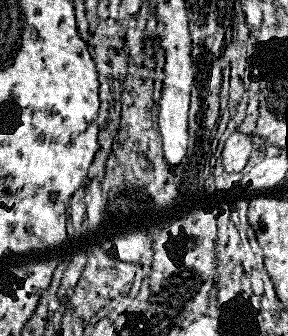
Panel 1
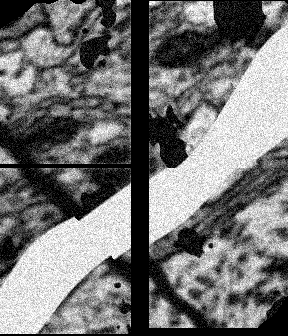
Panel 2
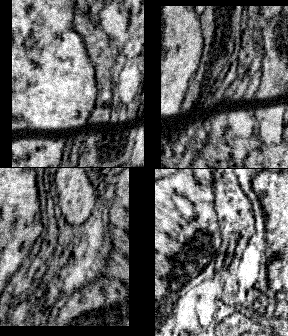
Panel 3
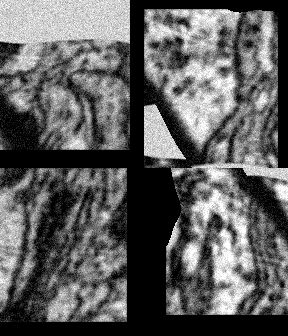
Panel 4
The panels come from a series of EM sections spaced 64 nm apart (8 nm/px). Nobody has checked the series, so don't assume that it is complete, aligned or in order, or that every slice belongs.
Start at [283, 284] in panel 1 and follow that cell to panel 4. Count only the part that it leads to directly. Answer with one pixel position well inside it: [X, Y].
[112, 97]

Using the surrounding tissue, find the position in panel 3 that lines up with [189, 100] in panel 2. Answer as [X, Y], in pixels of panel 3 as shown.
[106, 198]

